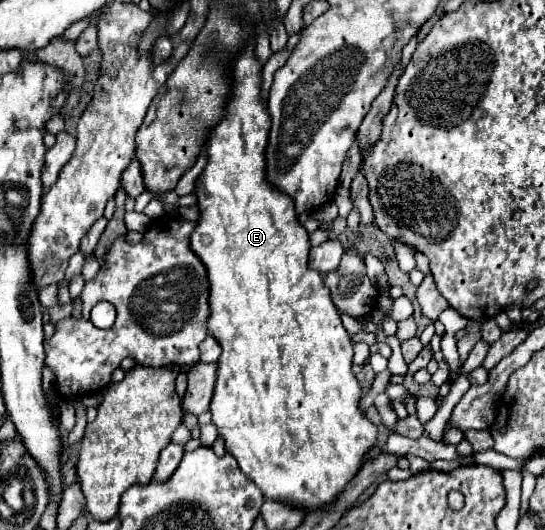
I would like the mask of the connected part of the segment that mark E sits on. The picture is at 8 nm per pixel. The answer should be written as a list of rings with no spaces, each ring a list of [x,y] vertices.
[[[255,38],[247,42],[243,48],[243,54],[235,58],[233,68],[231,68],[231,78],[233,78],[233,90],[231,90],[231,102],[227,104],[227,114],[225,118],[211,130],[209,140],[207,140],[207,154],[209,162],[205,170],[199,176],[199,182],[195,184],[195,192],[199,196],[199,208],[201,208],[201,218],[197,222],[195,232],[191,234],[191,248],[193,252],[203,260],[207,266],[209,282],[211,282],[211,316],[209,316],[209,332],[215,336],[215,340],[221,344],[223,352],[217,362],[219,372],[217,372],[217,384],[215,384],[215,394],[211,402],[211,414],[213,414],[213,424],[219,430],[219,436],[223,436],[227,450],[235,456],[239,462],[241,472],[263,492],[263,498],[275,500],[289,504],[293,508],[299,508],[303,512],[315,512],[321,510],[337,500],[337,496],[345,490],[347,482],[355,478],[355,474],[361,470],[365,456],[371,448],[377,446],[377,436],[379,428],[367,418],[367,414],[359,408],[359,398],[361,398],[361,386],[353,374],[353,344],[345,328],[341,326],[339,320],[339,310],[335,308],[331,300],[329,288],[325,288],[323,278],[315,274],[315,270],[307,270],[307,260],[309,260],[309,236],[303,226],[297,222],[295,206],[291,204],[291,198],[285,194],[279,194],[277,190],[271,190],[263,178],[263,166],[265,166],[265,146],[267,146],[267,132],[269,132],[269,112],[267,106],[259,100],[261,92],[261,64],[255,58]]]

